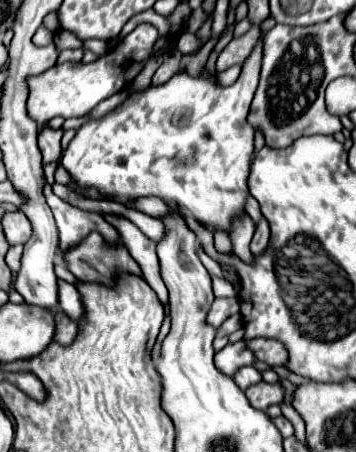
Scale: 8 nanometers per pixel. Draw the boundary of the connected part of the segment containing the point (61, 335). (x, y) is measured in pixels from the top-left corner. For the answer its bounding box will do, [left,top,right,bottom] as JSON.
[54,310,78,344]

